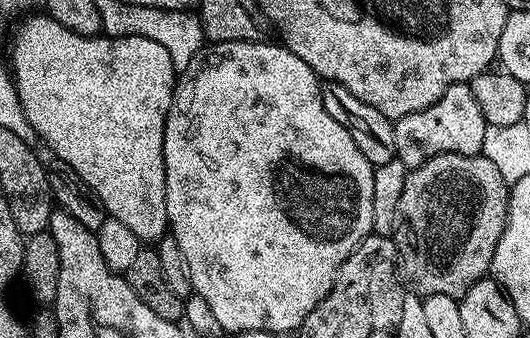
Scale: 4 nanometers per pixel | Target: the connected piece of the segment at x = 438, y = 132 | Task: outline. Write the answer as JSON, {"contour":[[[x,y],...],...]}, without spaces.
{"contour":[[[464,83],[449,87],[449,91],[445,91],[445,95],[441,95],[441,99],[437,99],[437,103],[433,103],[421,111],[413,111],[413,115],[398,118],[394,122],[394,126],[395,156],[401,159],[401,163],[407,165],[408,170],[412,170],[442,153],[460,153],[470,157],[482,154],[488,124],[485,115],[481,115],[481,107],[477,107],[477,99],[473,99],[470,84]]]}

